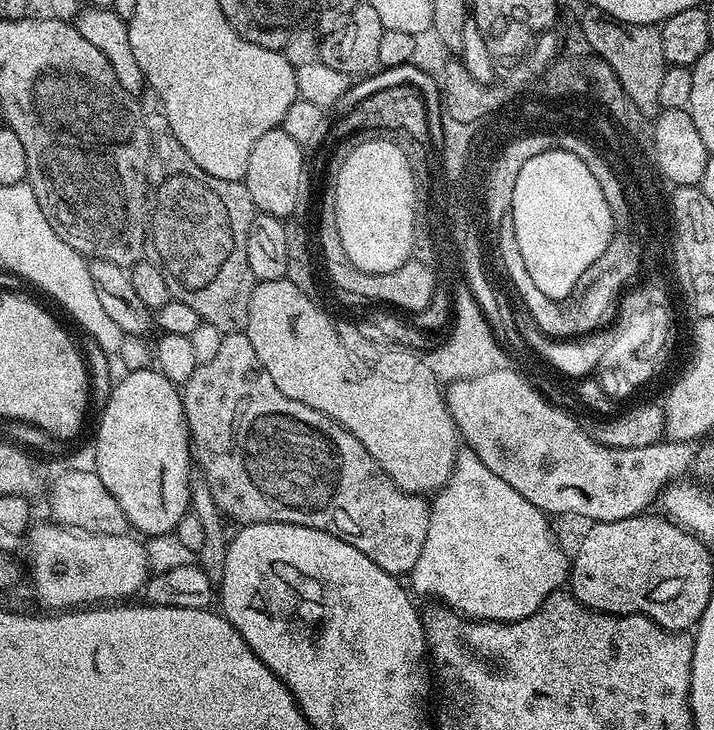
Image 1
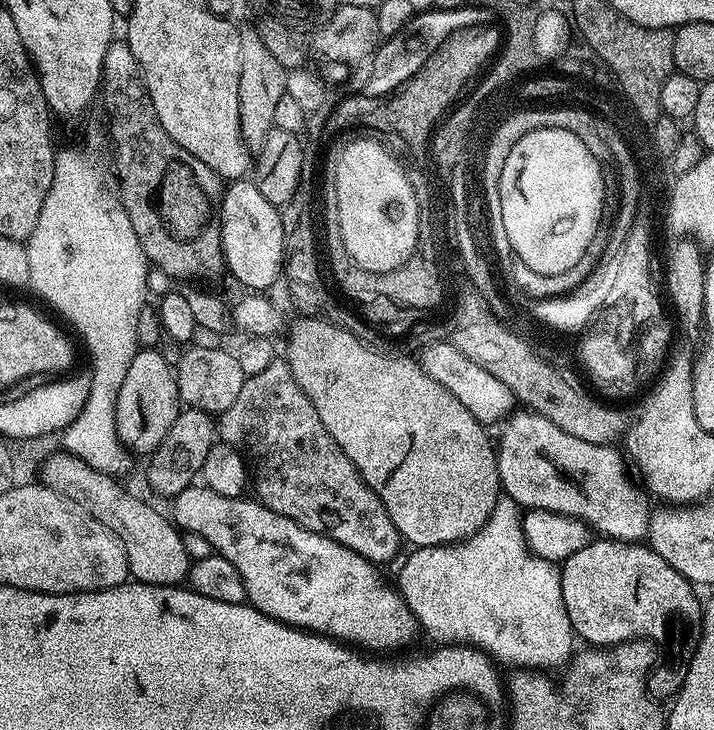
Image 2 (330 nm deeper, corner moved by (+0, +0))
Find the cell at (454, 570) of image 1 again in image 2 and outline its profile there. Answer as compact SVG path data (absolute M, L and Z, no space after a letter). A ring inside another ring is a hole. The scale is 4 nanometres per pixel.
M501 495L500 499L496 501L494 510L487 522L481 526L479 531L468 537L467 540L461 540L459 544L441 544L438 548L416 548L412 550L412 553L407 553L404 565L398 570L398 576L400 576L398 591L404 597L404 601L410 606L417 625L423 631L425 628L436 639L436 642L439 642L441 645L466 644L475 646L494 657L501 665L503 665L502 663L513 664L513 669L516 670L548 670L544 668L560 667L563 669L573 659L572 640L574 641L574 633L572 623L570 622L570 614L566 614L566 606L562 598L560 568L551 560L538 558L528 549L528 543L524 538L522 509L509 496Z

